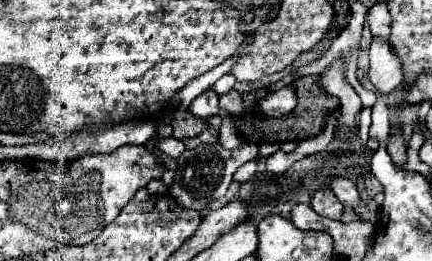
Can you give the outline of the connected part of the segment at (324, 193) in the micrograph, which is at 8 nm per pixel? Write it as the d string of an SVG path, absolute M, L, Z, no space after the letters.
M319 188L313 196L311 196L311 208L321 214L321 216L329 216L339 220L341 216L341 208L343 204L335 198L335 194L329 188Z

